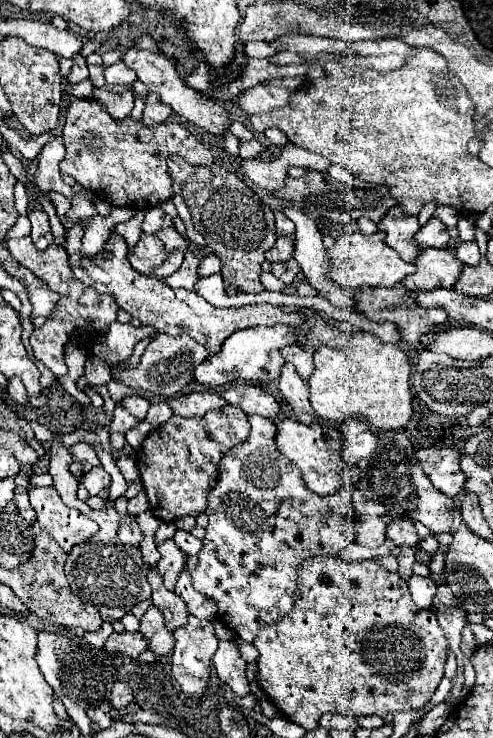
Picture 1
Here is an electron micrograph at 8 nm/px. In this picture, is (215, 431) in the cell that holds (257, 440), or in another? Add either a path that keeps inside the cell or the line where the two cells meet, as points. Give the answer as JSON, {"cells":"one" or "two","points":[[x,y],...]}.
{"cells":"two","points":[[214,487],[219,477],[221,458],[232,447],[246,441],[250,434],[251,425],[248,421],[248,416]]}

